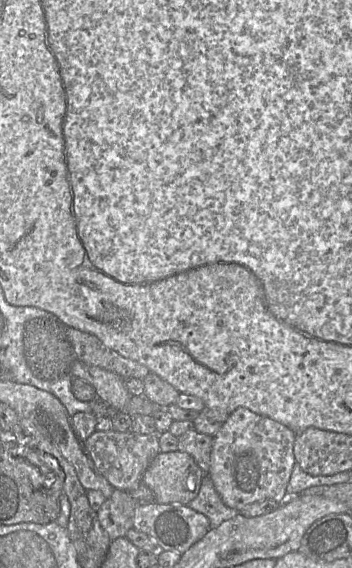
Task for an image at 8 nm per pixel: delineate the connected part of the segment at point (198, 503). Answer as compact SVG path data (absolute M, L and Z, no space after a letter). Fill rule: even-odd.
M205 473L198 495L187 506L205 515L210 522L210 529L218 527L222 522L240 514L238 510L226 506L214 485Z

